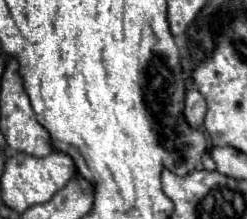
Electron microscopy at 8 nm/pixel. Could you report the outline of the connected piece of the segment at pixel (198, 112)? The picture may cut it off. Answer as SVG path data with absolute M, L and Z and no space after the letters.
M191 88L185 94L185 118L187 118L187 124L191 128L199 128L203 124L205 100L203 100L203 96L195 88Z

